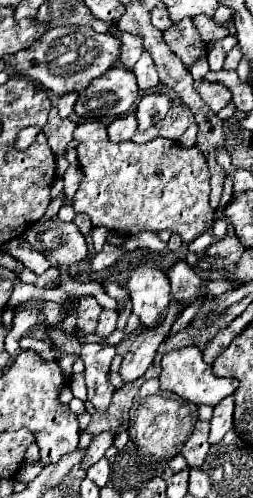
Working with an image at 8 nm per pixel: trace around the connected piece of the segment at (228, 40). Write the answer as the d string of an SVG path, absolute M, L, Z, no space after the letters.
M228 34L216 42L212 42L208 46L208 62L210 62L210 70L222 70L222 62L226 58L226 54L236 46L236 36Z

